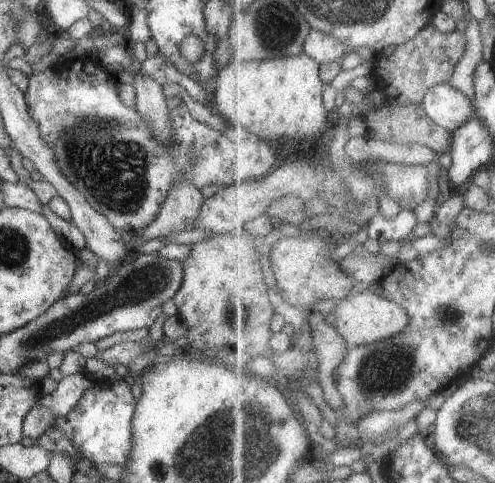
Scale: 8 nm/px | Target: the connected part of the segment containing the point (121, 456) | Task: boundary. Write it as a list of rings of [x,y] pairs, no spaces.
[[[92,377],[93,387],[87,388],[76,406],[65,414],[56,417],[52,428],[60,430],[70,439],[72,446],[91,462],[123,464],[131,449],[131,420],[134,416],[136,399],[132,395],[128,379],[116,377],[112,386],[100,386]]]

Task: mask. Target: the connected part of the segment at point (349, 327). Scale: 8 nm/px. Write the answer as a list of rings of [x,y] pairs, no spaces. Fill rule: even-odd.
[[[365,290],[363,293],[354,293],[337,304],[338,306],[333,307],[331,314],[334,325],[339,328],[352,347],[388,341],[389,338],[407,331],[411,323],[409,312],[403,306],[373,291]]]

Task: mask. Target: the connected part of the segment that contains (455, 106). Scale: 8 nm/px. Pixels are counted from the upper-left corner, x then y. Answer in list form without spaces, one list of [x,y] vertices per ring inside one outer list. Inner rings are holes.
[[[449,83],[430,89],[423,105],[438,124],[454,133],[477,115],[475,101]]]

